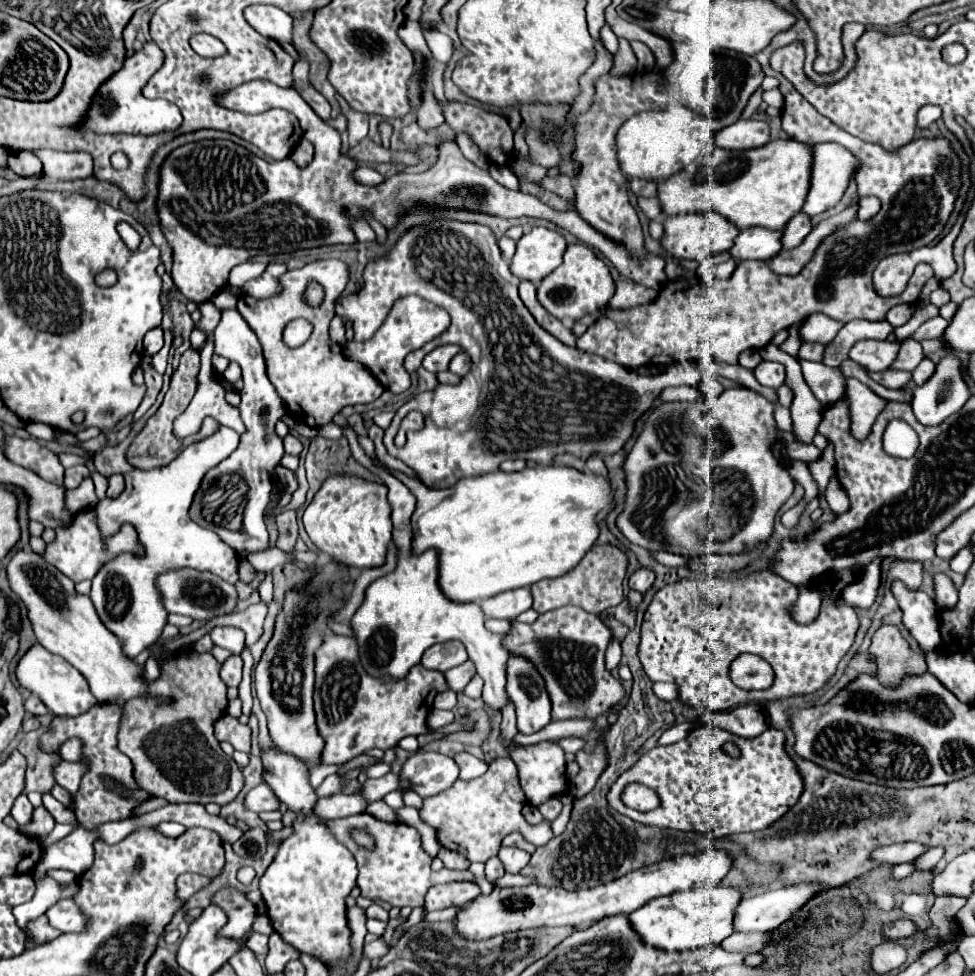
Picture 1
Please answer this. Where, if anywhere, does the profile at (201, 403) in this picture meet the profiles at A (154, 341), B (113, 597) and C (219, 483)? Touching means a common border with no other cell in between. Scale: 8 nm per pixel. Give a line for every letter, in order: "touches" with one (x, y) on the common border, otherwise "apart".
A: apart
B: touches (230, 427)
C: touches (241, 421)

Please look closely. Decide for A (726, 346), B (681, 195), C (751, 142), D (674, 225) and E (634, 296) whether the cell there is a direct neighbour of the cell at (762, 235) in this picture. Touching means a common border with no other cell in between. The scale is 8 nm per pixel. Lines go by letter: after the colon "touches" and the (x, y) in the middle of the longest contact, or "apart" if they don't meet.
A: touches (753, 260)
B: touches (760, 227)
C: apart
D: touches (732, 241)
E: apart

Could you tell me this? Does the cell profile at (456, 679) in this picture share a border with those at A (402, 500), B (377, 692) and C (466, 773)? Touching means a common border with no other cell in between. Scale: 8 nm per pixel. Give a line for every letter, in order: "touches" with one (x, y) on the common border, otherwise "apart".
A: touches (474, 665)
B: touches (445, 681)
C: apart

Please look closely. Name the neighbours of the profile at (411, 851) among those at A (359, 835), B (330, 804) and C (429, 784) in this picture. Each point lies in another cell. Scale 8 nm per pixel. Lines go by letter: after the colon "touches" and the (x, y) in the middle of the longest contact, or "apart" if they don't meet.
A: touches (356, 843)
B: touches (345, 816)
C: apart

